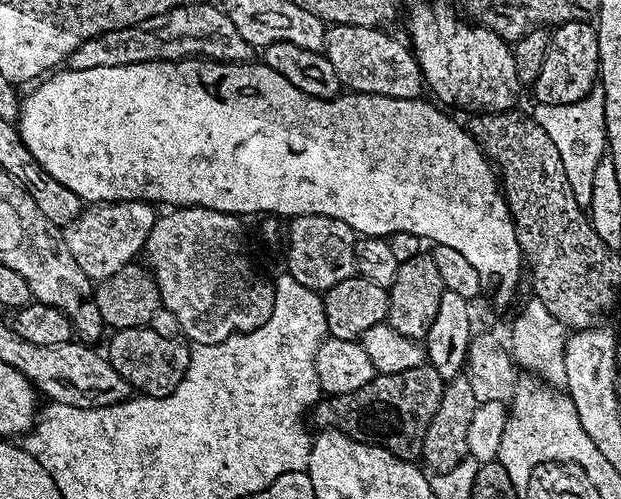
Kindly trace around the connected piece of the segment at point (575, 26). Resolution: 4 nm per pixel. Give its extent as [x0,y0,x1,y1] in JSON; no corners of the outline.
[532,20,600,103]

